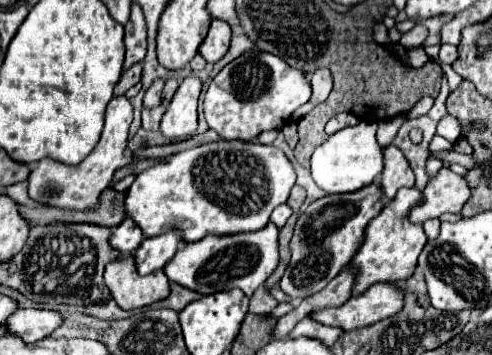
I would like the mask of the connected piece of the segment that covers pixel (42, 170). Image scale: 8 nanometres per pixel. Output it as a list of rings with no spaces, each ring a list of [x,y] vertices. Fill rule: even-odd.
[[[114,97],[106,109],[106,121],[100,135],[98,145],[92,153],[76,167],[68,167],[64,163],[56,163],[54,159],[42,159],[30,167],[28,177],[28,195],[30,199],[58,209],[72,209],[72,211],[86,211],[96,209],[98,199],[104,189],[110,187],[114,173],[124,167],[124,151],[128,143],[128,127],[132,123],[132,105],[126,97]]]

